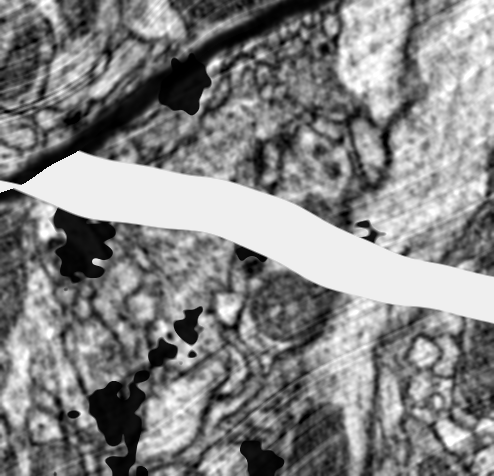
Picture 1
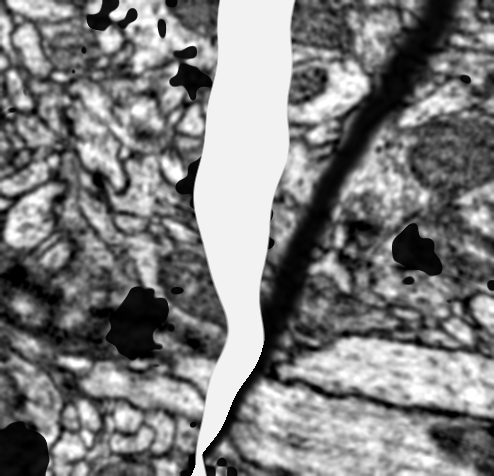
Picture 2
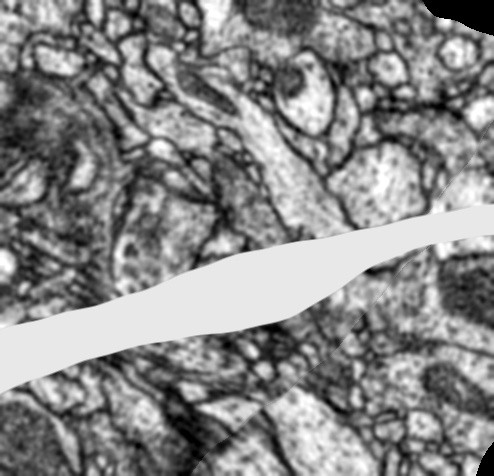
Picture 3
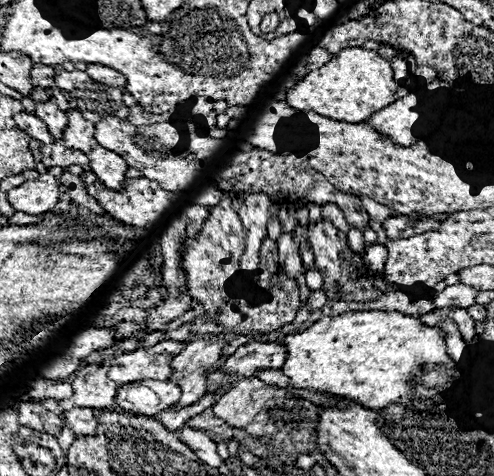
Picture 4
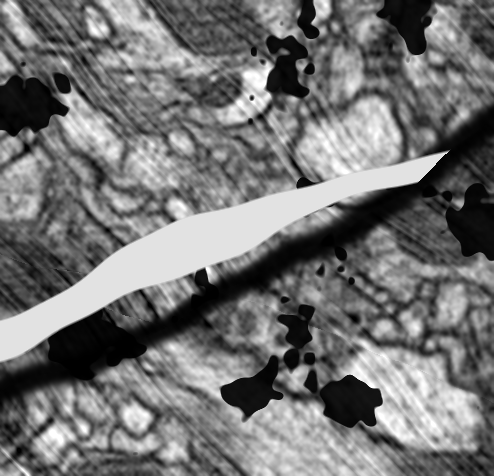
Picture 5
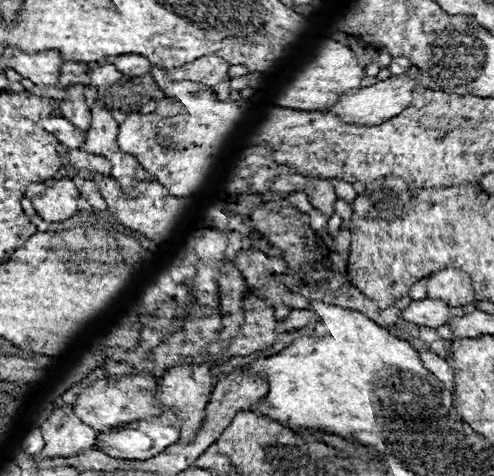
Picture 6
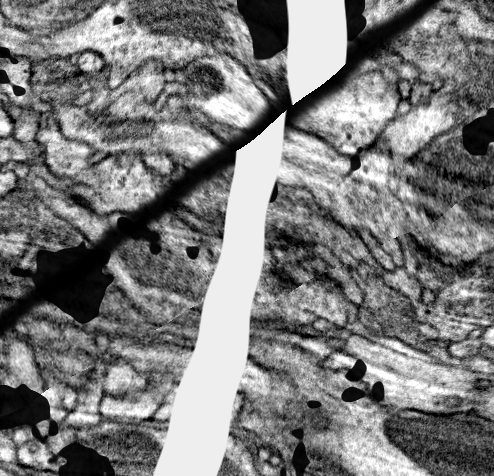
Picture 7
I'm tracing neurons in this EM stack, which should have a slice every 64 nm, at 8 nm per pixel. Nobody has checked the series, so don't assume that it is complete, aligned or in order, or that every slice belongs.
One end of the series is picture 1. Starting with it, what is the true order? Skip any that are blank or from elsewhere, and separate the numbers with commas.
1, 5, 2, 7, 3, 4, 6

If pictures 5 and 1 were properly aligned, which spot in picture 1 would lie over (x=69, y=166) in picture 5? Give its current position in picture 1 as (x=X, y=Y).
(x=214, y=431)

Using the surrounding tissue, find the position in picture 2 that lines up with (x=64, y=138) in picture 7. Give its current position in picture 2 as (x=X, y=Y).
(x=89, y=119)

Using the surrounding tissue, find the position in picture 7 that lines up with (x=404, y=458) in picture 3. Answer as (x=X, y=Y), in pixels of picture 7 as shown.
(x=492, y=360)

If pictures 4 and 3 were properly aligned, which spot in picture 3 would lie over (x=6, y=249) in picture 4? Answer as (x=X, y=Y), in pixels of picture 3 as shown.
(x=13, y=94)

